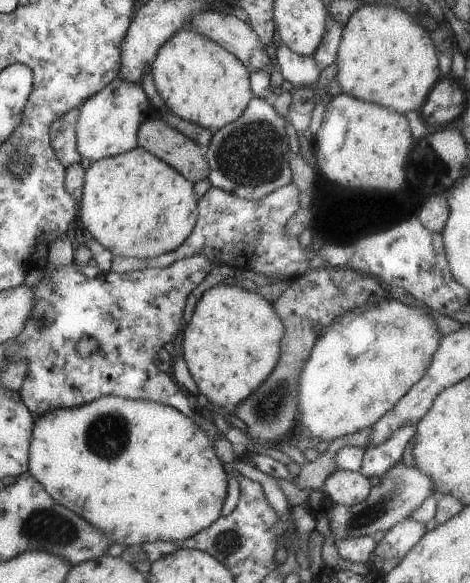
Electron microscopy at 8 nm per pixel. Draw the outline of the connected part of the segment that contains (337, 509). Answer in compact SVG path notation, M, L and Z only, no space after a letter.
M396 461L381 474L379 483L370 487L368 496L362 502L351 507L333 505L328 510L328 526L324 529L323 536L330 535L336 543L338 539L372 536L378 530L386 532L397 522L406 519L412 510L422 504L424 498L431 495L435 496L433 482L427 474L420 472L414 465Z

